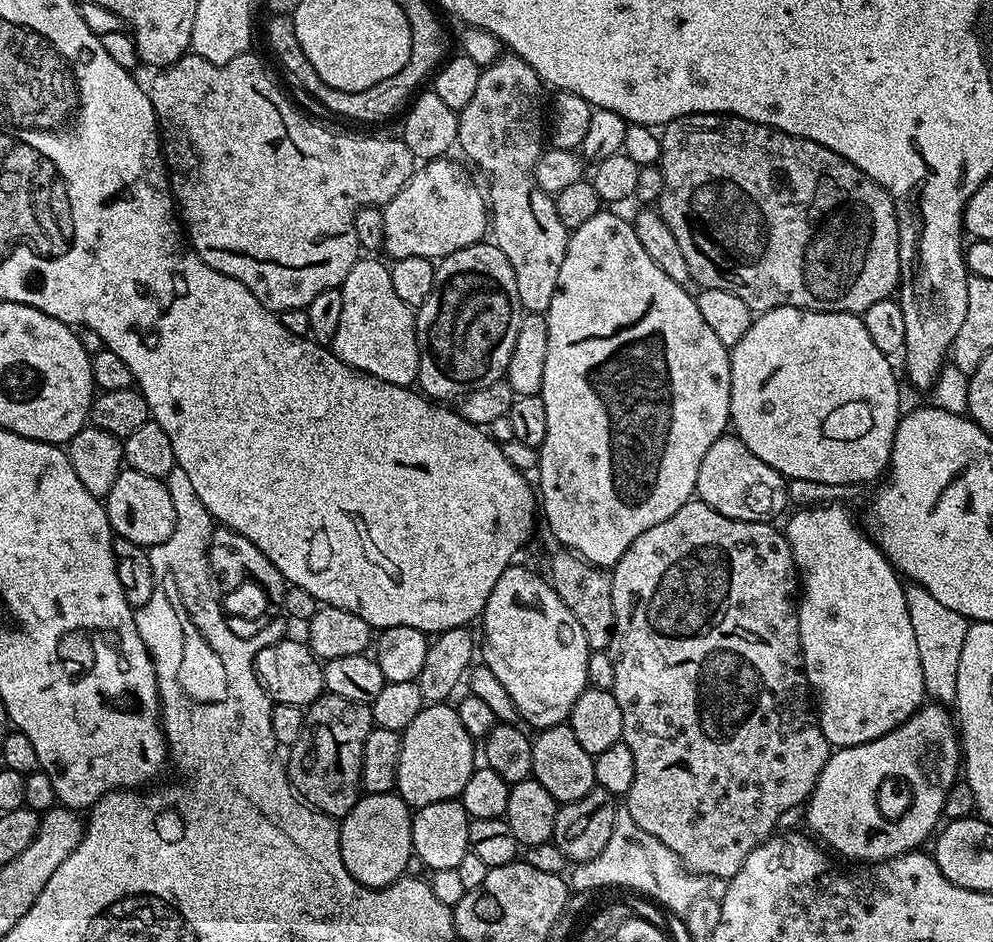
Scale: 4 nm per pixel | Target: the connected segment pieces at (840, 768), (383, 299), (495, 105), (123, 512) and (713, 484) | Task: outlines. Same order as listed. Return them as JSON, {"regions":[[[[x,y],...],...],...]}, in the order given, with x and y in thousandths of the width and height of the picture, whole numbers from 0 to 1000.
{"regions":[[[[932,746],[911,769],[888,783],[859,794],[842,794],[835,801],[822,838],[812,850],[813,882],[843,910],[851,909],[846,911],[854,915],[885,915],[925,901],[930,897],[926,895],[944,882],[951,864],[953,843],[964,831],[968,820],[969,790],[960,757],[946,746]]],[[[364,274],[348,291],[341,305],[344,339],[332,369],[345,386],[373,397],[385,406],[406,412],[418,409],[423,397],[423,373],[419,362],[419,332],[416,324],[405,321],[393,299],[393,283],[383,276]]],[[[515,57],[505,58],[492,70],[486,73],[481,83],[481,91],[477,96],[477,104],[473,104],[473,108],[469,108],[469,113],[461,121],[463,128],[461,130],[461,157],[467,160],[477,173],[483,174],[484,178],[495,189],[495,210],[493,206],[493,251],[497,258],[504,262],[506,270],[510,270],[510,274],[514,278],[514,282],[518,287],[518,300],[522,304],[522,321],[528,327],[529,332],[542,331],[551,332],[554,321],[558,321],[558,312],[562,304],[562,290],[566,288],[566,274],[570,274],[570,261],[574,244],[570,240],[566,240],[566,236],[562,231],[562,223],[560,222],[560,213],[555,207],[547,204],[542,193],[539,191],[539,176],[544,170],[550,158],[550,104],[548,108],[549,90],[545,83],[535,70],[524,59]]],[[[126,496],[119,503],[119,507],[115,507],[115,516],[111,516],[104,537],[114,566],[135,575],[141,582],[159,580],[167,575],[171,567],[175,567],[175,529],[168,513],[159,507],[151,507],[151,503],[139,503],[139,499]]],[[[730,461],[722,465],[715,478],[711,478],[707,495],[703,495],[700,525],[731,550],[777,554],[794,535],[793,516],[791,506],[771,495],[763,482],[755,482],[740,461]]]]}

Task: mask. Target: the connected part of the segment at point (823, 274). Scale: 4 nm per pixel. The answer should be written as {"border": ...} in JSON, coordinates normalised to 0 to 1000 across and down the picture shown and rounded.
{"border":[[[702,119],[699,123],[685,123],[668,133],[664,141],[667,180],[667,206],[663,213],[665,230],[675,240],[683,262],[695,282],[696,300],[705,306],[731,308],[747,316],[758,332],[773,331],[776,327],[812,327],[815,331],[861,331],[870,333],[873,327],[881,328],[894,313],[903,309],[906,299],[906,258],[904,257],[904,231],[896,206],[880,189],[868,185],[864,176],[852,172],[848,163],[840,163],[824,151],[792,142],[763,130],[755,130],[746,123],[734,123],[719,119]]]}

